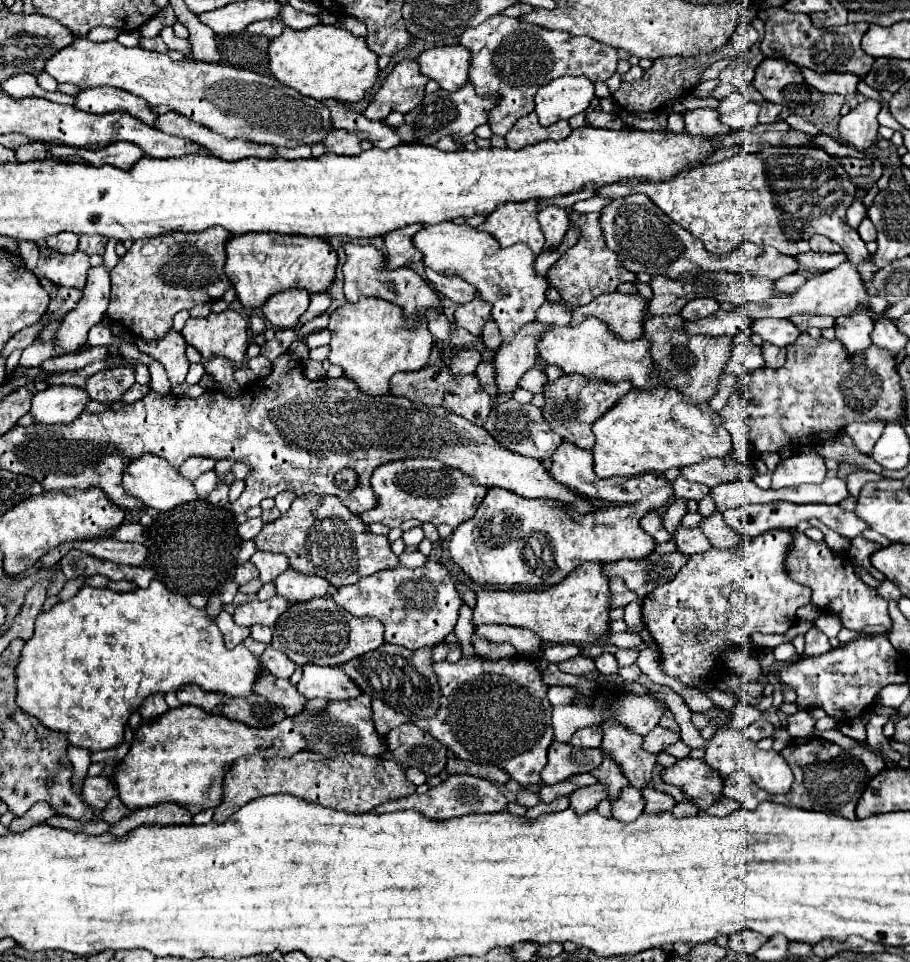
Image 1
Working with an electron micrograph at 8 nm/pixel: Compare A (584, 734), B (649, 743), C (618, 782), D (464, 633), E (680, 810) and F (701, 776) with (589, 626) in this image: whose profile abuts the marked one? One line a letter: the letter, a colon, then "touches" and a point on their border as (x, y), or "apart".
A: apart
B: apart
C: apart
D: touches (471, 618)
E: apart
F: apart

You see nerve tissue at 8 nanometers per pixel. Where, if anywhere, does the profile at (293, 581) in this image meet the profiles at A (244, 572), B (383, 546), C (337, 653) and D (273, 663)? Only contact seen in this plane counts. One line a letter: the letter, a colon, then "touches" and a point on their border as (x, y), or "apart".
A: apart
B: touches (314, 575)
C: touches (310, 599)
D: apart

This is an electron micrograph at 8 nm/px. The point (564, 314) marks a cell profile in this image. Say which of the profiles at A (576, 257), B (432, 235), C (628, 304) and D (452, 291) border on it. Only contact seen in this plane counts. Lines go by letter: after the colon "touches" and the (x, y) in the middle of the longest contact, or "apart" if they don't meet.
A: touches (565, 304)
B: touches (537, 309)
C: touches (572, 315)
D: apart

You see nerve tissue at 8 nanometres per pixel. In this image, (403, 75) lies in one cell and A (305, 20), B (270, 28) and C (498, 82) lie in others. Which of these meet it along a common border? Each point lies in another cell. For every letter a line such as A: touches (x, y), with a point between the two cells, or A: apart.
A: apart
B: apart
C: apart

